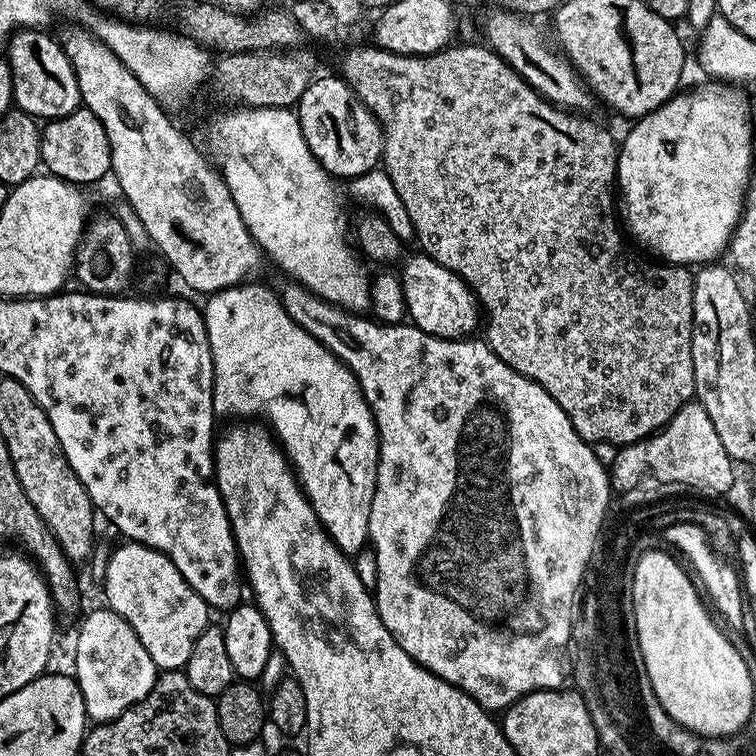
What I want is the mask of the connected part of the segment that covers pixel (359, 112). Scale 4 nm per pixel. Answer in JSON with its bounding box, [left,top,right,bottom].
[294,75,384,178]

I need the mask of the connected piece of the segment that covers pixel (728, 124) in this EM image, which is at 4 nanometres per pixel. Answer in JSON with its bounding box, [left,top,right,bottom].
[616,80,754,266]

